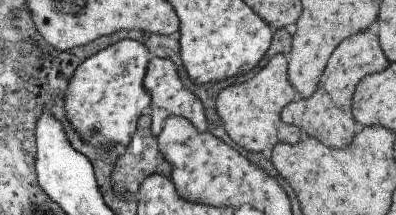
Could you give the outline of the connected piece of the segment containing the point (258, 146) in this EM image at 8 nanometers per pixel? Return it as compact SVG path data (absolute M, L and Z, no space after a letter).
M277 54L247 82L225 87L219 91L214 105L220 120L219 126L225 134L239 148L245 148L249 152L261 152L267 148L273 148L277 143L297 144L299 142L301 132L297 128L289 128L280 119L282 108L293 98L295 98L295 92L287 78L285 58Z

